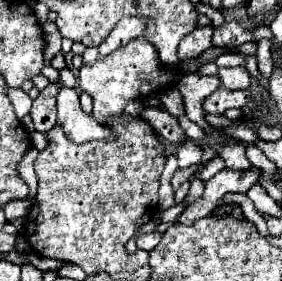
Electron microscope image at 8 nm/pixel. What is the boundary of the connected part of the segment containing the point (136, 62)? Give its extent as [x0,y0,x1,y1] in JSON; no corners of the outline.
[78,38,176,124]

